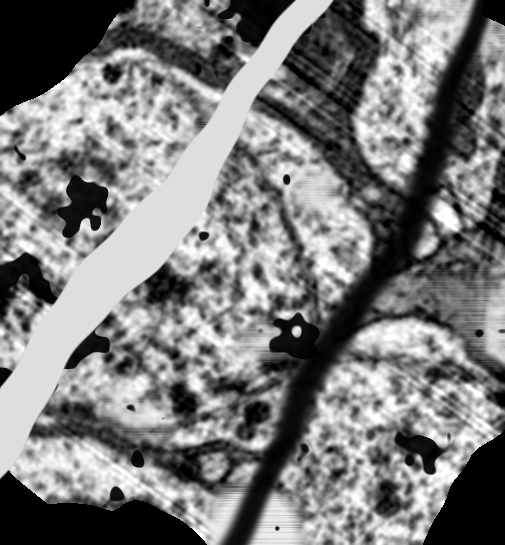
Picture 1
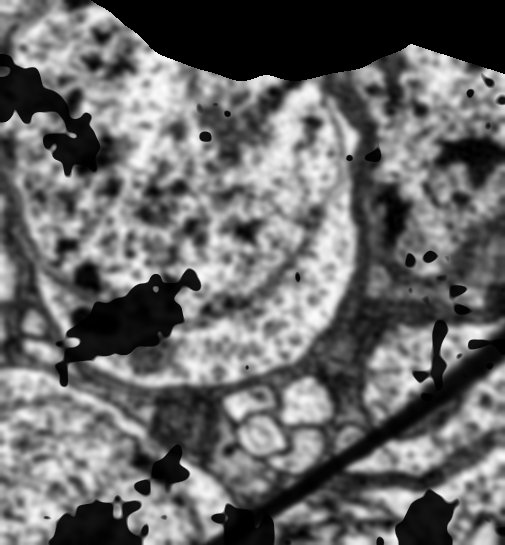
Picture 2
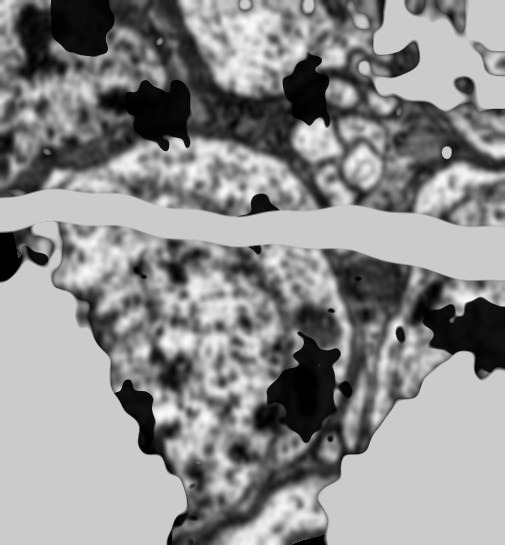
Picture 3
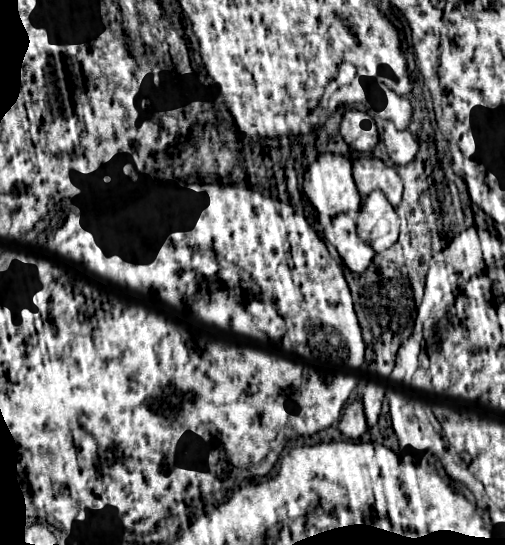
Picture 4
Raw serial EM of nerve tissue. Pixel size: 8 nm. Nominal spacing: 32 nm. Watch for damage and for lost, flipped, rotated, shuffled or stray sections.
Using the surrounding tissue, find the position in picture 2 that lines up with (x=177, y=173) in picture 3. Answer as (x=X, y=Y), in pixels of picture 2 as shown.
(x=316, y=256)

